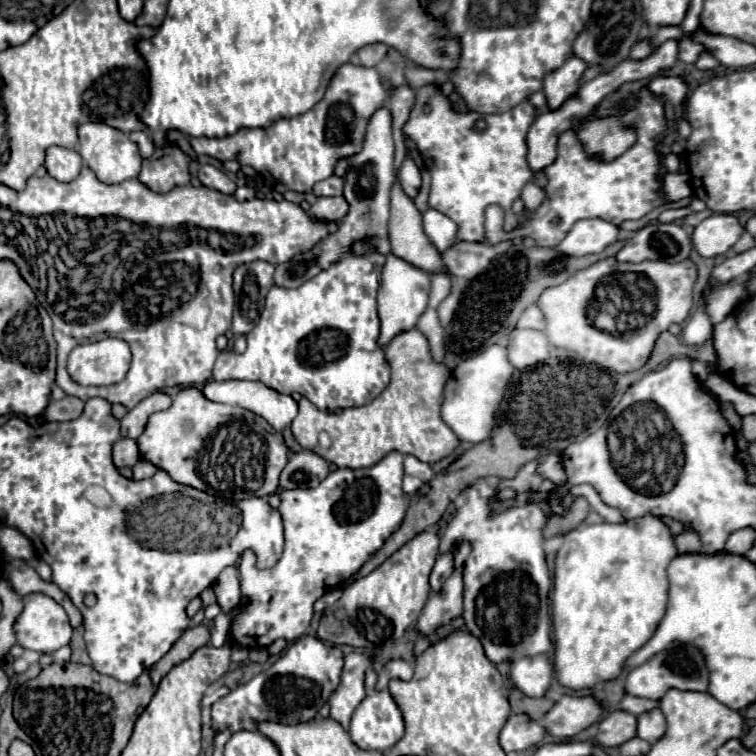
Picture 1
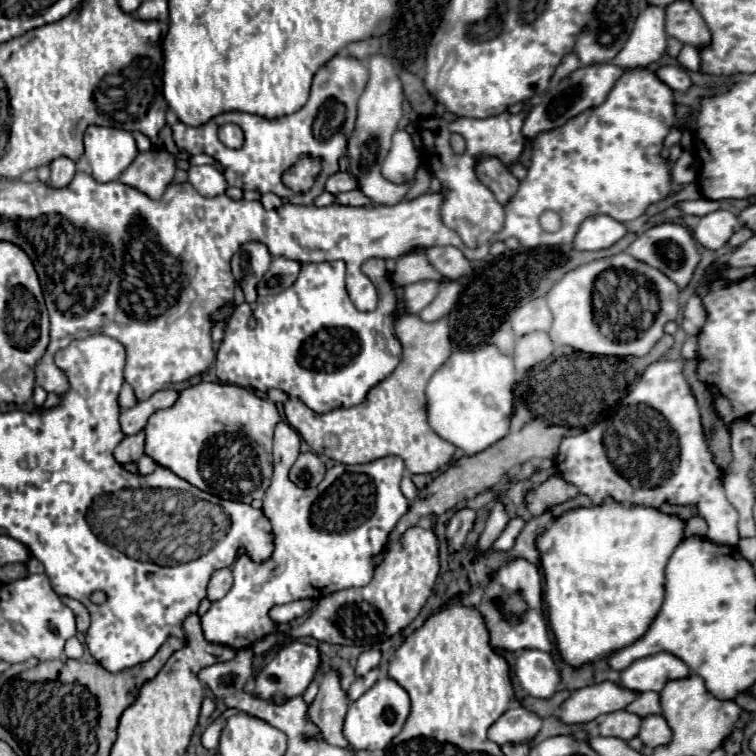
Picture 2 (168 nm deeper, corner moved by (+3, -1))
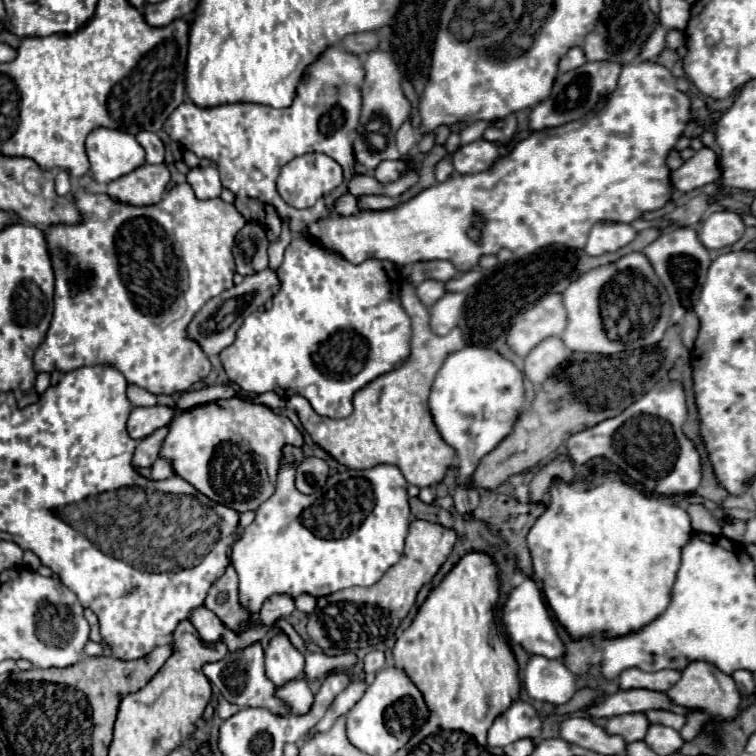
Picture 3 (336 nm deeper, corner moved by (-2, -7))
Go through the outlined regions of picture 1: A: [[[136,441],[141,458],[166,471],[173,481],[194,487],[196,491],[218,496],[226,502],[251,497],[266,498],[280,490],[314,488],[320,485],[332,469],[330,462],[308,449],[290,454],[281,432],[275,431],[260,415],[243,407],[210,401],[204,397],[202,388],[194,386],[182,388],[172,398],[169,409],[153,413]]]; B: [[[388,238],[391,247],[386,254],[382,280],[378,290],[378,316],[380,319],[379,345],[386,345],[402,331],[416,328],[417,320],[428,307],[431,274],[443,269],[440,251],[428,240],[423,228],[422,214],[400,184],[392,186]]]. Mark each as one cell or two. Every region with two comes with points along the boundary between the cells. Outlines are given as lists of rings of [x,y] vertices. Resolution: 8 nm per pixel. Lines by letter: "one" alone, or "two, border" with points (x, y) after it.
A: two, border (289, 453), (287, 461), (278, 476), (278, 487), (280, 489)
B: two, border (390, 253), (410, 263), (430, 274)

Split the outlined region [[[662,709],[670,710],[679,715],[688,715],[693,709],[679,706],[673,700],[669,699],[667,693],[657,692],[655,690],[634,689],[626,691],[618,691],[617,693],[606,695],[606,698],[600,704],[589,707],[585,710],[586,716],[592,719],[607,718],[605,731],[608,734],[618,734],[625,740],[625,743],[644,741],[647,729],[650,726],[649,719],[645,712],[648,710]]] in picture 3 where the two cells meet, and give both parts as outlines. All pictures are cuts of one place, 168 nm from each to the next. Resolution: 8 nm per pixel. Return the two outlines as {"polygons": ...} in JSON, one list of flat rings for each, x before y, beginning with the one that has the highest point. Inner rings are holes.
{"polygons":[[[647,689,618,691,606,695,603,702,589,707,585,712,586,716,592,719,603,717,609,719,620,714,645,713,654,709,670,710,679,715,688,715,693,712,691,708,675,704,673,700,669,699,667,693]],[[643,712,620,714,607,719,605,731,618,734,625,743,644,741,650,723]]]}

